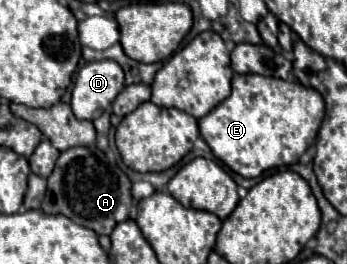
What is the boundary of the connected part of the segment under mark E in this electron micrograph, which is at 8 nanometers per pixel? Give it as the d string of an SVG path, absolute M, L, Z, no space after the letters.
M236 74L232 78L230 96L224 102L220 102L216 110L210 110L204 118L200 118L198 126L200 126L202 138L212 148L214 156L220 162L224 162L232 172L244 178L258 178L270 168L296 164L300 156L306 152L306 148L314 144L322 120L324 120L324 100L318 90L306 88L298 82L286 82L280 78L272 78L272 76Z

